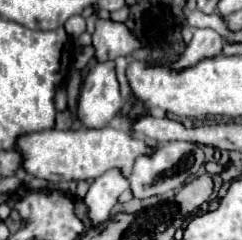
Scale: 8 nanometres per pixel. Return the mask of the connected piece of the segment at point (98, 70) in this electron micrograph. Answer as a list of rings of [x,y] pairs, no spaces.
[[[97,63],[83,81],[79,93],[77,117],[81,125],[87,129],[103,129],[121,111],[121,105],[123,99],[115,77],[115,63]]]

